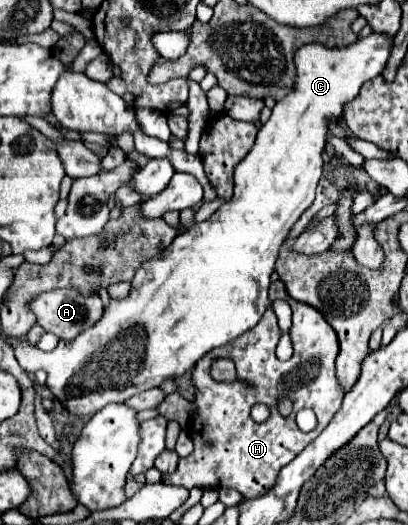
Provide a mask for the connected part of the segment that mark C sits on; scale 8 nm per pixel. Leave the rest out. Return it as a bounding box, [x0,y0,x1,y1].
[16,33,392,415]

